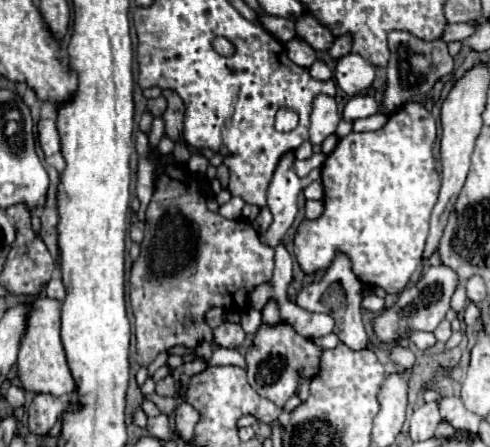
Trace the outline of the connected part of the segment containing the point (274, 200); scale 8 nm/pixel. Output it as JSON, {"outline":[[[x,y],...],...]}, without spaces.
{"outline":[[[284,152],[276,166],[272,182],[268,186],[268,206],[274,214],[274,222],[268,228],[268,232],[264,234],[262,244],[266,244],[266,246],[280,244],[282,236],[294,222],[296,210],[298,210],[296,208],[298,192],[313,181],[321,179],[321,169],[312,170],[308,176],[304,177],[304,180],[298,178],[294,174],[292,164],[294,164],[294,152]]]}

